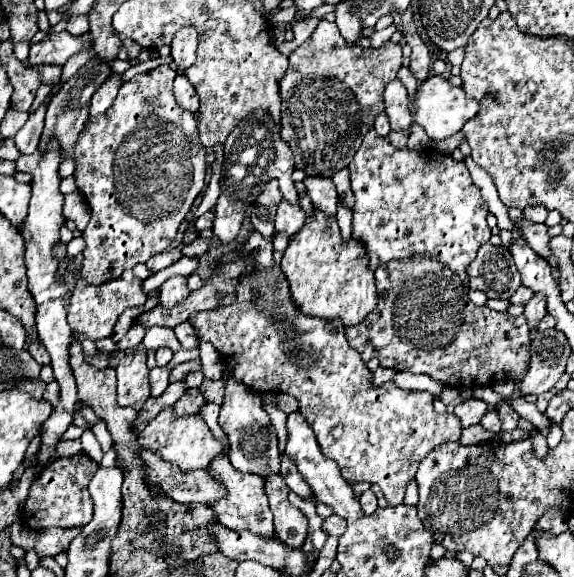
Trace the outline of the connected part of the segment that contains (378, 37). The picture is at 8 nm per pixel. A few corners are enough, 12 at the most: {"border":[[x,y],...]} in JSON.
{"border":[[396,26],[374,30],[372,46],[380,48],[396,32]]}

